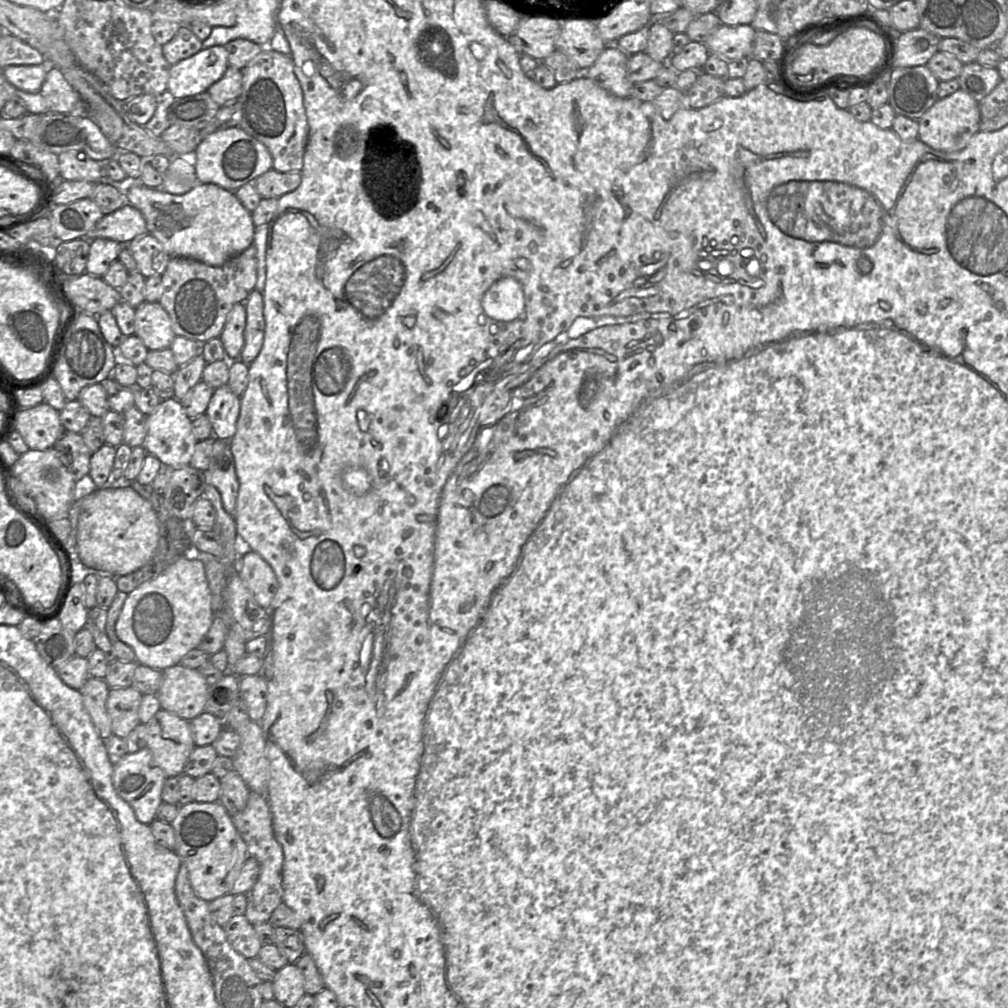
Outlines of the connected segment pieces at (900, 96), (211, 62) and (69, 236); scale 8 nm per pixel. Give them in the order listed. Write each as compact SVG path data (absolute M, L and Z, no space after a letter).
M926 65L894 67L888 85L888 103L896 115L919 120L938 99L939 80Z
M224 46L201 49L170 66L167 92L174 98L207 92L212 84L223 77L228 66L228 54Z
M91 198L69 204L54 205L46 212L54 234L62 242L85 238L103 217L98 205Z

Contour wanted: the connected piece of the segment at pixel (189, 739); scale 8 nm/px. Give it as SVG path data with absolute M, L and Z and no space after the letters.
M160 709L146 725L146 744L168 777L180 776L196 744L189 721Z

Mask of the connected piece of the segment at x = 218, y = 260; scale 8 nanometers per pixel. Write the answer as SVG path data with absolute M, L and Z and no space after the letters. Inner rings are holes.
M197 183L188 193L173 195L146 186L131 187L126 201L143 215L147 231L155 237L171 257L193 258L209 266L221 266L253 244L255 225L248 211L234 194L213 183Z

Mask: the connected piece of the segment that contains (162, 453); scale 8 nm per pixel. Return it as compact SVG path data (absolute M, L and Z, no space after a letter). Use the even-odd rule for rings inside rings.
M174 397L162 400L158 408L147 416L147 433L142 447L147 454L157 457L166 468L174 469L190 465L198 442L193 434L191 422L179 400Z

